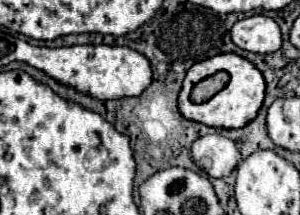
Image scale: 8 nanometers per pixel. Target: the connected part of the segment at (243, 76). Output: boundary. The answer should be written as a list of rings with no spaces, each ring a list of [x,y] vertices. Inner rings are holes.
[[[226,53],[226,55],[216,55],[216,57],[210,57],[210,59],[204,59],[204,61],[198,61],[196,65],[192,65],[186,73],[186,79],[182,83],[182,91],[178,95],[178,109],[180,113],[190,119],[190,121],[196,121],[196,123],[202,123],[202,125],[208,125],[208,127],[214,127],[214,129],[238,129],[238,127],[244,127],[246,123],[250,123],[254,119],[254,113],[262,107],[262,97],[264,97],[264,77],[262,73],[246,59],[242,59],[240,55],[234,55],[234,53]],[[218,71],[226,71],[230,75],[230,81],[228,85],[216,93],[210,101],[206,103],[192,103],[190,101],[190,91],[192,87],[218,73]]]

